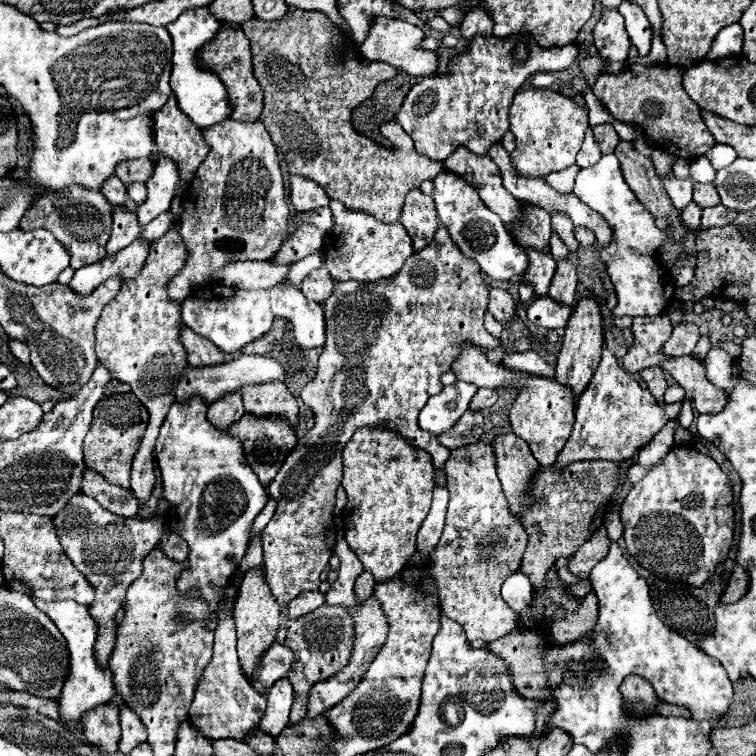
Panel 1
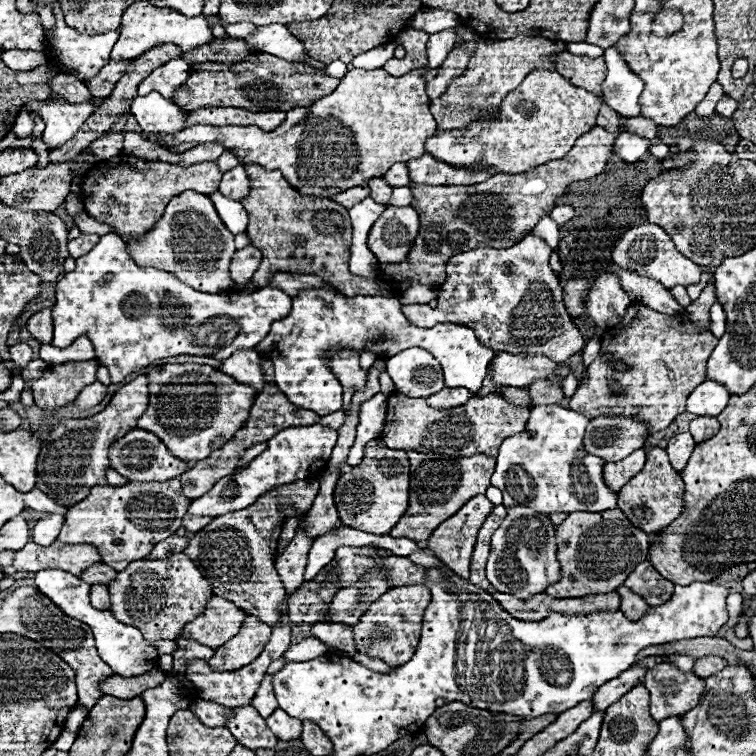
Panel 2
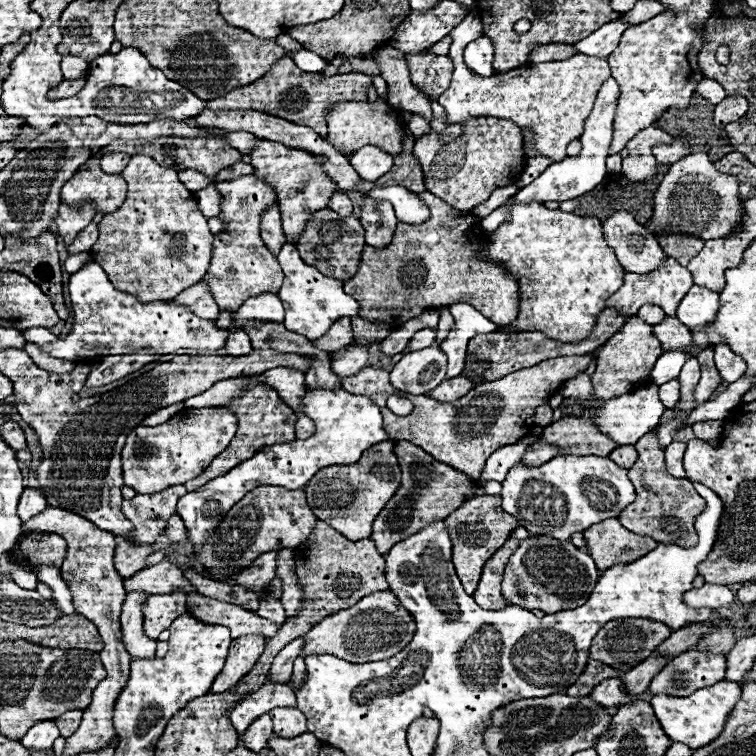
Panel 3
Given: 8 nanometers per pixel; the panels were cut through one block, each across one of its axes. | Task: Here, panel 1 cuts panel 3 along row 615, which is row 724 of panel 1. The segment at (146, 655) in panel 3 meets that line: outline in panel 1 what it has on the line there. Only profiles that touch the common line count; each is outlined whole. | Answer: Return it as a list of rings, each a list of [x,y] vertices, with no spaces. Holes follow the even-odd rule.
[[[120,704],[120,720],[122,720],[122,740],[118,742],[118,752],[122,754],[130,754],[132,748],[136,748],[138,744],[146,742],[146,732],[144,732],[144,724],[140,722],[140,718],[124,704]]]

